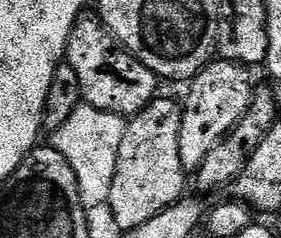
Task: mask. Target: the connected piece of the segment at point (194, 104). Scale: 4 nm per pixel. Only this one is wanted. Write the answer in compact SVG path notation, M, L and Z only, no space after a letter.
M210 61L209 65L188 83L189 95L183 101L181 127L179 128L179 160L185 172L195 172L203 164L203 156L218 146L237 121L245 114L255 89L249 83L246 67L236 62Z

